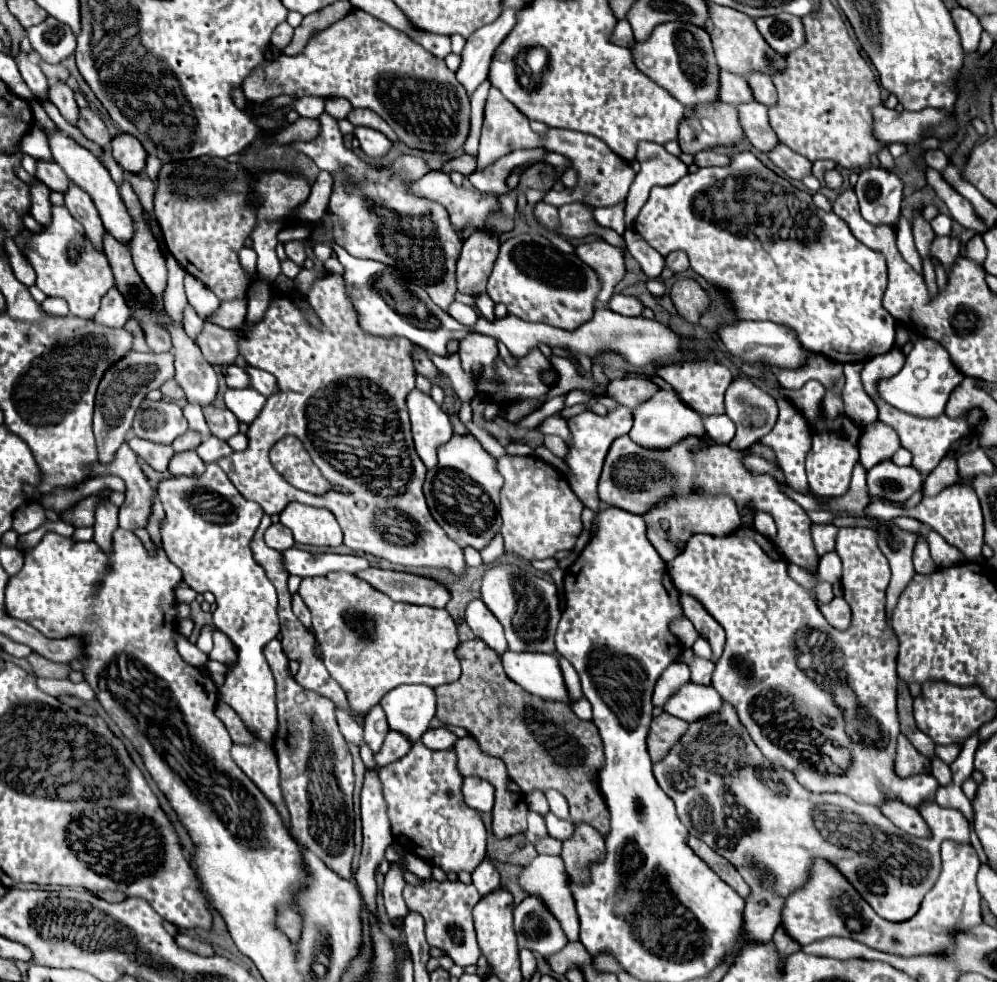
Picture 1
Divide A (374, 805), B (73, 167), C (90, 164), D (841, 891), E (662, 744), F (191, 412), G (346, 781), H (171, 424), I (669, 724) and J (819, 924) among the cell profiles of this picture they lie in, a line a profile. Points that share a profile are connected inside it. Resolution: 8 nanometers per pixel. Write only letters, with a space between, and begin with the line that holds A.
A
B C
D J
E I
F
G
H

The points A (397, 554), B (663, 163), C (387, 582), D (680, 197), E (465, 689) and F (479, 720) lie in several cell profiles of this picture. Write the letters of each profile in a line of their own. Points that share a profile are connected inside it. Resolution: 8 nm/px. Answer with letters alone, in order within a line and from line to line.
A
B
C
D
E F

